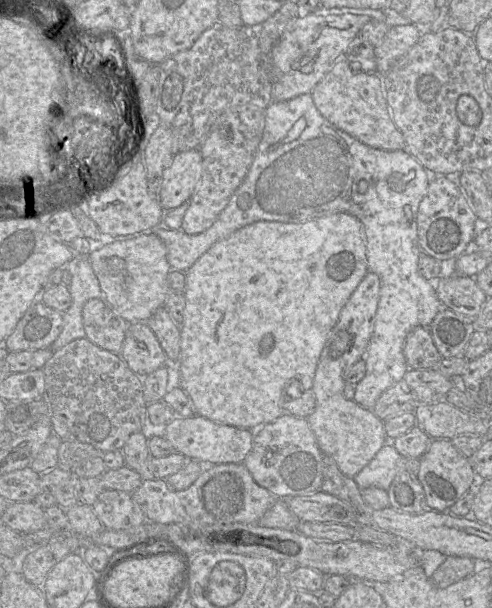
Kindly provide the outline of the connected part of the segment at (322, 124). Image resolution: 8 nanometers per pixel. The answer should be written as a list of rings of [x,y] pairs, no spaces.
[[[310,93],[290,100],[271,102],[264,113],[263,135],[249,170],[213,225],[195,235],[183,232],[180,228],[188,208],[187,201],[165,211],[161,224],[157,229],[150,230],[165,244],[171,270],[185,272],[216,242],[254,222],[303,223],[337,213],[349,213],[357,217],[365,229],[368,271],[380,278],[374,330],[362,357],[366,363],[366,373],[356,384],[353,399],[361,407],[372,410],[378,398],[401,381],[409,370],[403,352],[408,334],[418,326],[429,327],[436,314],[444,308],[437,297],[434,283],[426,280],[418,270],[421,250],[416,219],[419,204],[429,186],[427,171],[405,149],[389,151],[370,147],[331,124],[317,110]]]

